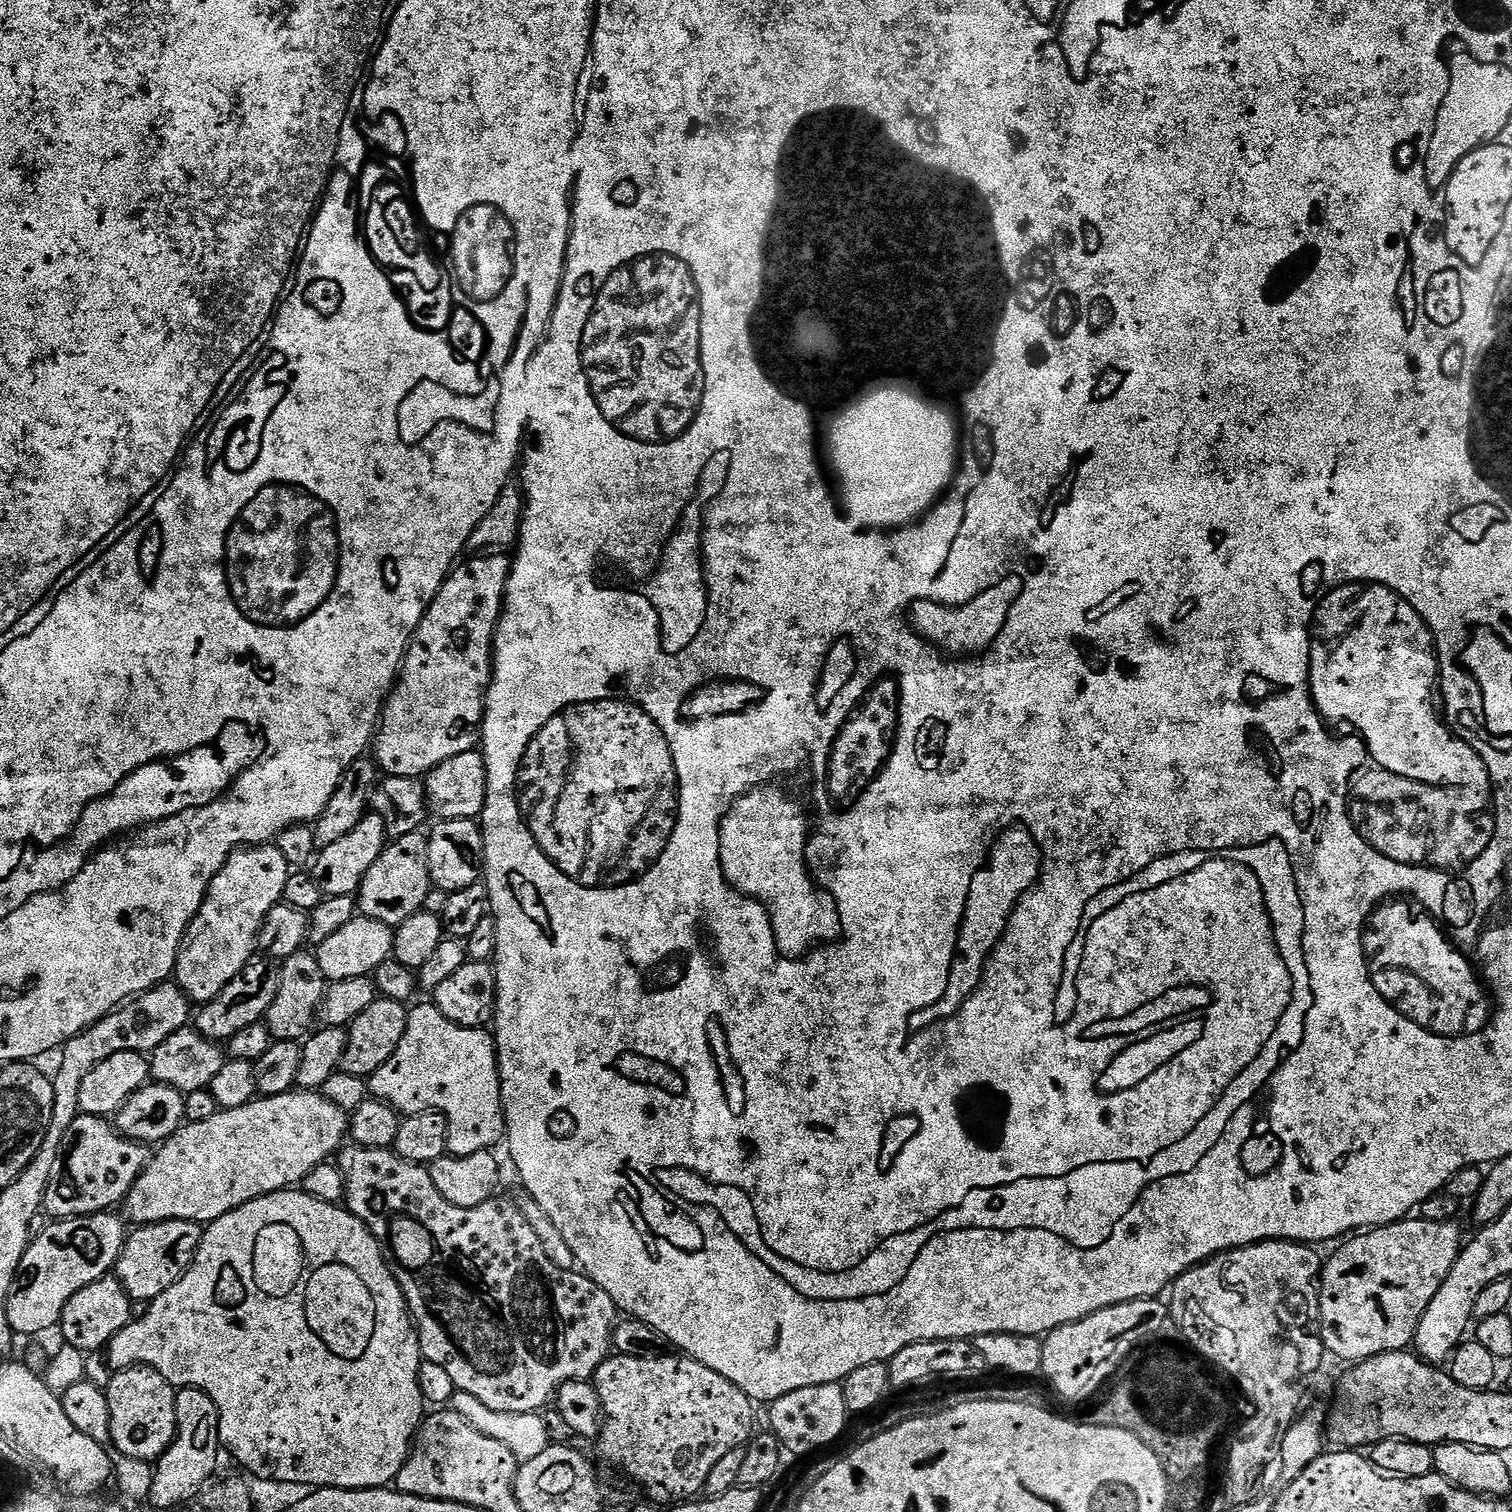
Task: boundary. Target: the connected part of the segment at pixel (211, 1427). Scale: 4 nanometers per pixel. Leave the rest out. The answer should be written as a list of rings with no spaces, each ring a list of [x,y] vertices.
[[[182,1388],[175,1398],[176,1437],[171,1446],[155,1463],[154,1483],[149,1505],[168,1510],[190,1499],[196,1490],[213,1474],[218,1462],[220,1442],[220,1415],[214,1400],[197,1388]]]

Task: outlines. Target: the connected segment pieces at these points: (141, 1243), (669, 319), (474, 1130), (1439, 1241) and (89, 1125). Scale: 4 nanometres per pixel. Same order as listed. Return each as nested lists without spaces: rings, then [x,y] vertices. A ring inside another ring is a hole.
[[[167,1220],[146,1224],[132,1231],[127,1233],[114,1275],[124,1287],[129,1300],[151,1302],[166,1294],[166,1290],[170,1290],[170,1286],[174,1286],[174,1282],[186,1274],[204,1237],[204,1228],[192,1220]]]
[[[640,252],[640,256],[628,256],[628,260],[620,260],[620,264],[616,264],[616,268],[612,268],[612,272],[608,272],[608,276],[604,276],[604,280],[600,280],[600,288],[596,288],[596,296],[592,296],[592,302],[591,302],[591,308],[587,308],[587,317],[586,317],[586,318],[582,318],[582,319],[581,319],[581,320],[582,320],[582,326],[581,326],[581,327],[580,327],[580,329],[579,329],[579,332],[580,332],[580,334],[582,334],[582,336],[580,336],[580,340],[584,340],[584,344],[582,344],[582,356],[580,356],[580,376],[584,376],[584,381],[583,381],[583,389],[587,389],[587,393],[588,393],[588,396],[589,396],[589,398],[591,398],[591,399],[592,399],[592,404],[600,404],[600,402],[604,402],[604,406],[602,406],[602,418],[606,418],[606,420],[608,420],[608,422],[612,422],[612,424],[614,424],[614,430],[620,430],[620,432],[622,432],[622,434],[620,434],[620,440],[628,440],[628,438],[636,438],[636,442],[640,442],[640,444],[644,444],[644,448],[646,448],[646,446],[652,446],[652,444],[666,444],[666,442],[668,442],[668,440],[670,440],[670,438],[672,438],[672,436],[674,436],[674,434],[678,434],[678,430],[686,430],[686,428],[688,428],[688,426],[690,426],[690,424],[692,424],[692,422],[694,422],[694,420],[696,420],[696,418],[698,418],[698,416],[700,416],[700,415],[702,415],[702,413],[704,413],[704,400],[708,400],[708,368],[704,368],[704,292],[700,292],[700,280],[696,280],[696,268],[692,268],[692,264],[688,264],[688,260],[684,260],[684,256],[676,256],[676,252]]]
[[[432,1002],[420,1004],[415,1009],[409,1011],[408,1021],[406,1022],[406,1034],[402,1034],[402,1042],[398,1042],[398,1050],[394,1050],[394,1054],[390,1054],[390,1058],[386,1058],[386,1062],[382,1066],[378,1066],[378,1070],[374,1070],[372,1076],[367,1077],[366,1083],[371,1099],[383,1100],[385,1104],[389,1104],[392,1109],[400,1113],[401,1117],[417,1116],[423,1112],[442,1112],[448,1120],[448,1152],[453,1156],[469,1156],[470,1154],[478,1154],[479,1152],[487,1152],[495,1149],[495,1144],[505,1139],[504,1131],[504,1107],[502,1106],[502,1094],[500,1093],[500,1071],[498,1070],[498,1062],[496,1061],[496,1042],[491,1031],[483,1028],[464,1028],[460,1024],[455,1024]]]
[[[1405,1218],[1385,1228],[1361,1231],[1339,1245],[1332,1257],[1323,1261],[1318,1281],[1320,1297],[1320,1341],[1325,1349],[1340,1360],[1363,1362],[1383,1352],[1403,1352],[1415,1341],[1418,1322],[1430,1306],[1430,1298],[1438,1294],[1438,1286],[1446,1282],[1446,1274],[1460,1256],[1459,1223],[1426,1222]]]
[[[83,1114],[76,1116],[74,1122],[70,1122],[70,1130],[66,1130],[66,1138],[62,1138],[58,1158],[54,1158],[54,1170],[50,1170],[43,1211],[49,1212],[56,1220],[70,1220],[74,1216],[92,1216],[96,1212],[115,1209],[115,1204],[125,1203],[128,1191],[143,1174],[149,1159],[150,1152],[145,1145],[126,1139],[107,1119]]]

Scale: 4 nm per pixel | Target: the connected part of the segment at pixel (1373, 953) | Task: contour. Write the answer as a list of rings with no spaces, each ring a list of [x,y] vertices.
[[[1394,895],[1383,900],[1363,924],[1364,961],[1374,990],[1388,1007],[1405,1022],[1415,1023],[1435,1036],[1469,1036],[1478,1034],[1488,1025],[1494,1011],[1489,993],[1471,960],[1448,939],[1445,929],[1427,912],[1421,910],[1416,900],[1408,895]]]

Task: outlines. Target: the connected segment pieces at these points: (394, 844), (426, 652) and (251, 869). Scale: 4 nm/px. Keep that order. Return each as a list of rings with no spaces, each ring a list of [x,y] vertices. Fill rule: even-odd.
[[[417,830],[406,834],[401,840],[392,840],[382,850],[378,862],[374,862],[370,870],[366,870],[366,878],[362,878],[358,893],[358,912],[371,920],[395,926],[406,922],[406,918],[410,918],[415,912],[421,911],[423,902],[432,889],[432,879],[428,870],[428,838],[423,831]]]
[[[476,554],[449,572],[440,593],[428,604],[424,617],[408,649],[398,679],[392,685],[374,737],[376,767],[384,776],[423,778],[442,762],[473,751],[478,744],[482,701],[490,679],[492,636],[504,602],[504,581],[508,579],[509,557],[502,554]]]
[[[245,846],[233,852],[226,866],[218,870],[176,951],[174,980],[193,1005],[210,1003],[247,964],[253,963],[260,927],[272,907],[283,901],[288,875],[290,865],[275,846]]]

